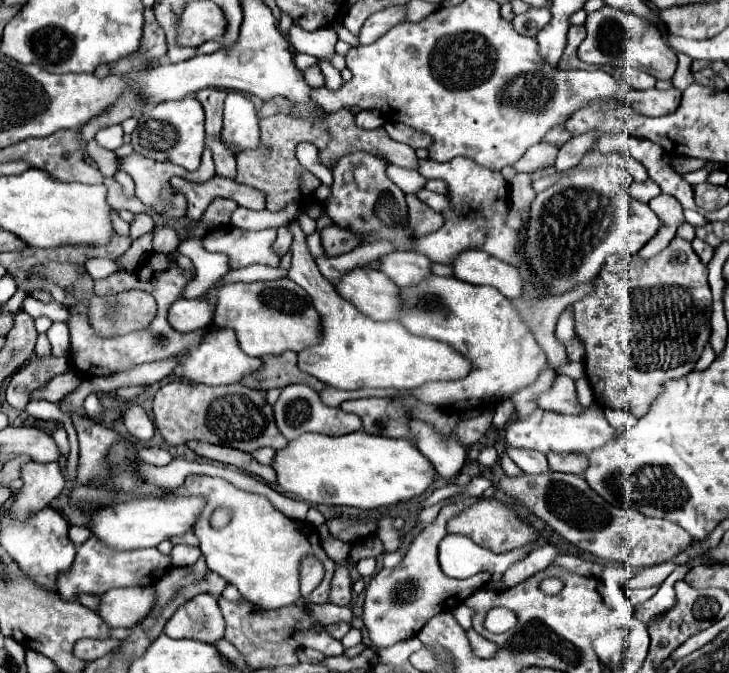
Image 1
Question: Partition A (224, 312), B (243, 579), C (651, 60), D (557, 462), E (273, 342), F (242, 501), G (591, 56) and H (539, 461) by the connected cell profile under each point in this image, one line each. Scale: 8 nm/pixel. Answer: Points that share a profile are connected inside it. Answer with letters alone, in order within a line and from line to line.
A E
B F
C G
D
H

